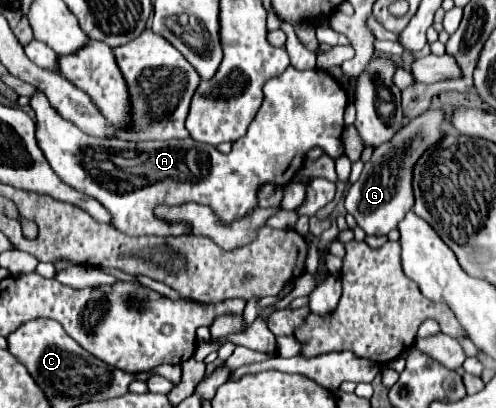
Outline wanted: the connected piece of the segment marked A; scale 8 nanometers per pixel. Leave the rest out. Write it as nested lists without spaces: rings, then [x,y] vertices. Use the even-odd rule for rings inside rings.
[[[292,65],[266,81],[264,85],[264,103],[254,117],[254,121],[248,127],[248,133],[234,141],[232,151],[228,155],[220,153],[216,147],[198,143],[194,139],[170,139],[170,141],[122,141],[122,139],[96,139],[88,137],[86,133],[80,133],[76,125],[70,121],[64,121],[48,103],[42,91],[38,91],[30,99],[30,107],[36,111],[38,123],[36,123],[36,139],[40,149],[44,151],[50,167],[56,171],[56,175],[70,187],[74,187],[80,193],[86,193],[88,197],[96,199],[100,205],[104,205],[112,217],[112,225],[132,237],[140,235],[190,235],[192,229],[190,225],[182,221],[164,221],[162,217],[154,215],[154,209],[158,205],[184,205],[184,203],[200,203],[210,209],[214,209],[214,215],[218,221],[232,223],[240,217],[246,217],[250,211],[258,209],[258,191],[264,185],[278,185],[286,187],[292,181],[292,175],[296,175],[302,167],[302,161],[306,153],[314,147],[320,145],[332,159],[344,153],[342,145],[342,129],[344,129],[344,109],[346,109],[346,93],[338,81],[322,71],[322,69],[312,69],[312,71],[298,71]]]

